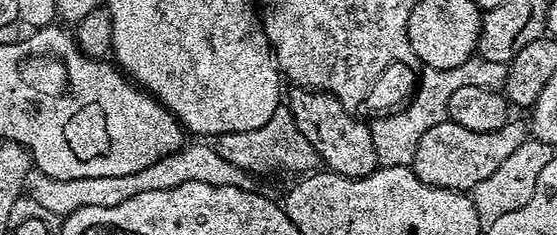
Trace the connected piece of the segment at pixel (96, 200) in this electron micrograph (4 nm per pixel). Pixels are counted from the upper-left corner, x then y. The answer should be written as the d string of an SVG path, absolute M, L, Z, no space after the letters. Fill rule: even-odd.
M183 145L181 150L172 152L156 164L148 164L148 168L140 168L140 172L132 172L129 176L96 176L80 180L56 180L38 169L31 169L26 177L25 193L43 208L48 208L55 216L65 216L80 208L112 208L116 204L124 204L124 200L132 200L140 192L160 192L160 188L176 188L176 184L199 182L200 184L216 184L232 188L247 189L247 171L236 168L236 164L228 164L214 150L213 145Z

